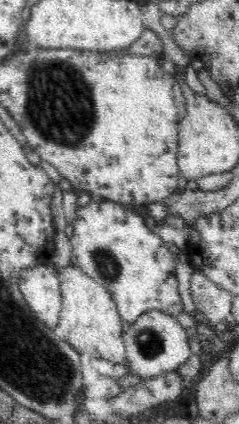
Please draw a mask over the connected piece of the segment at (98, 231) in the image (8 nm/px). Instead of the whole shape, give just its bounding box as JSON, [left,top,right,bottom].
[69,199,183,324]

